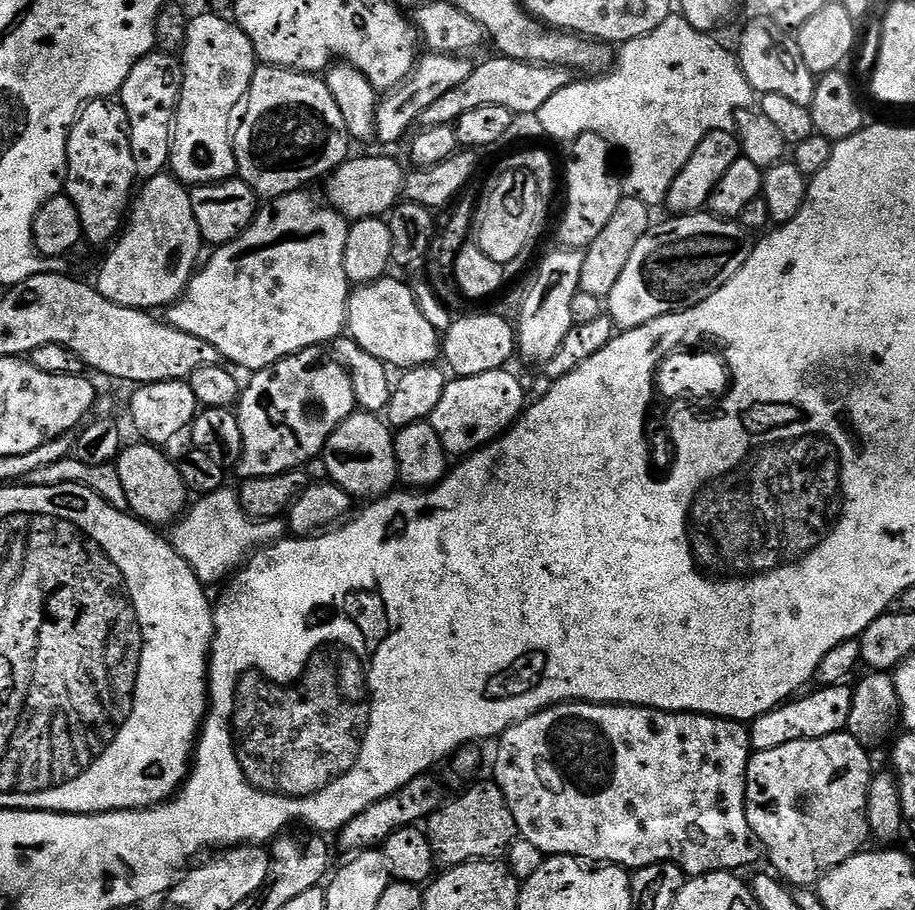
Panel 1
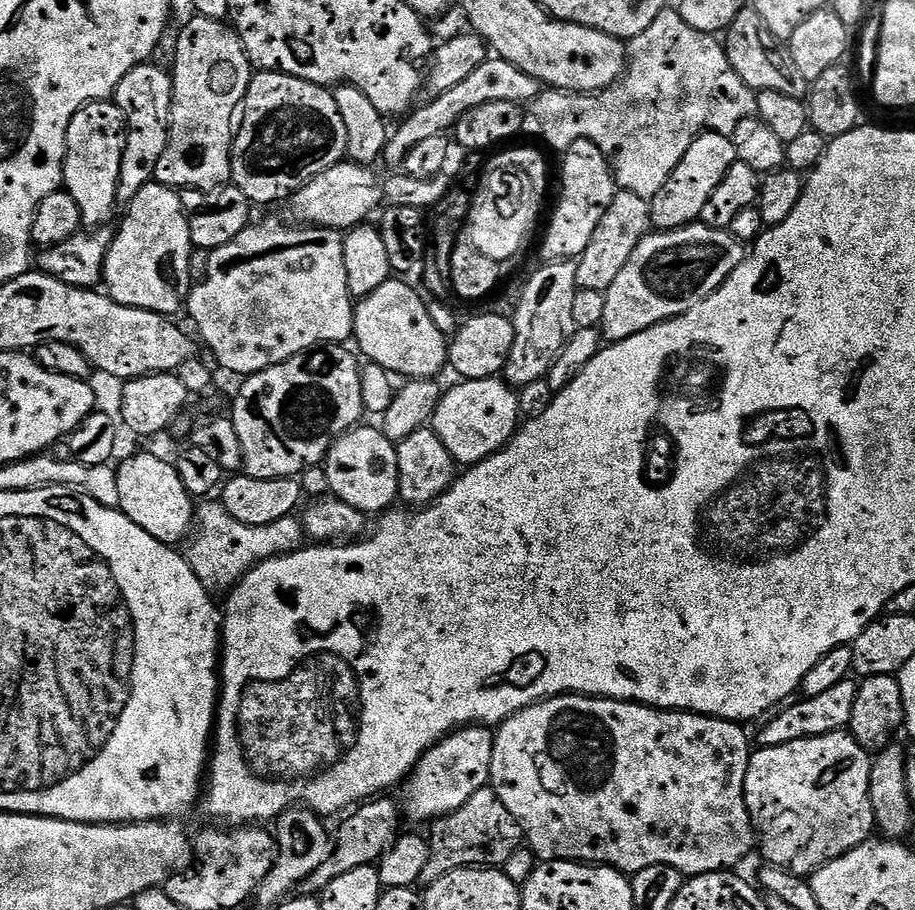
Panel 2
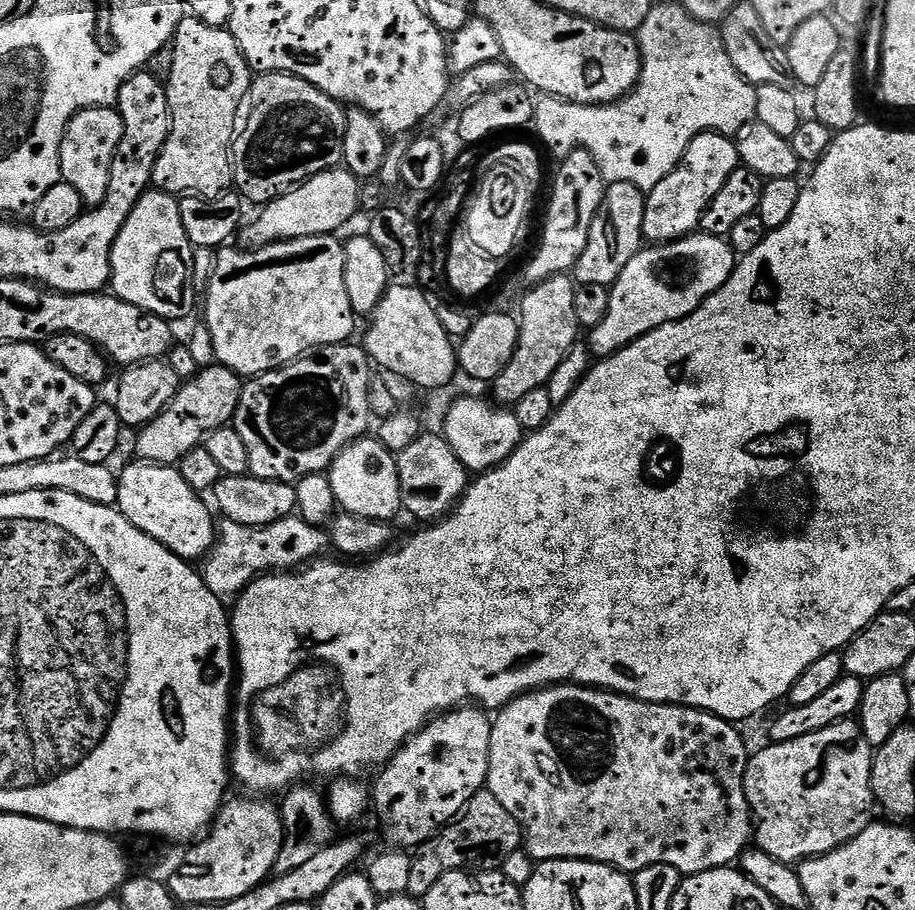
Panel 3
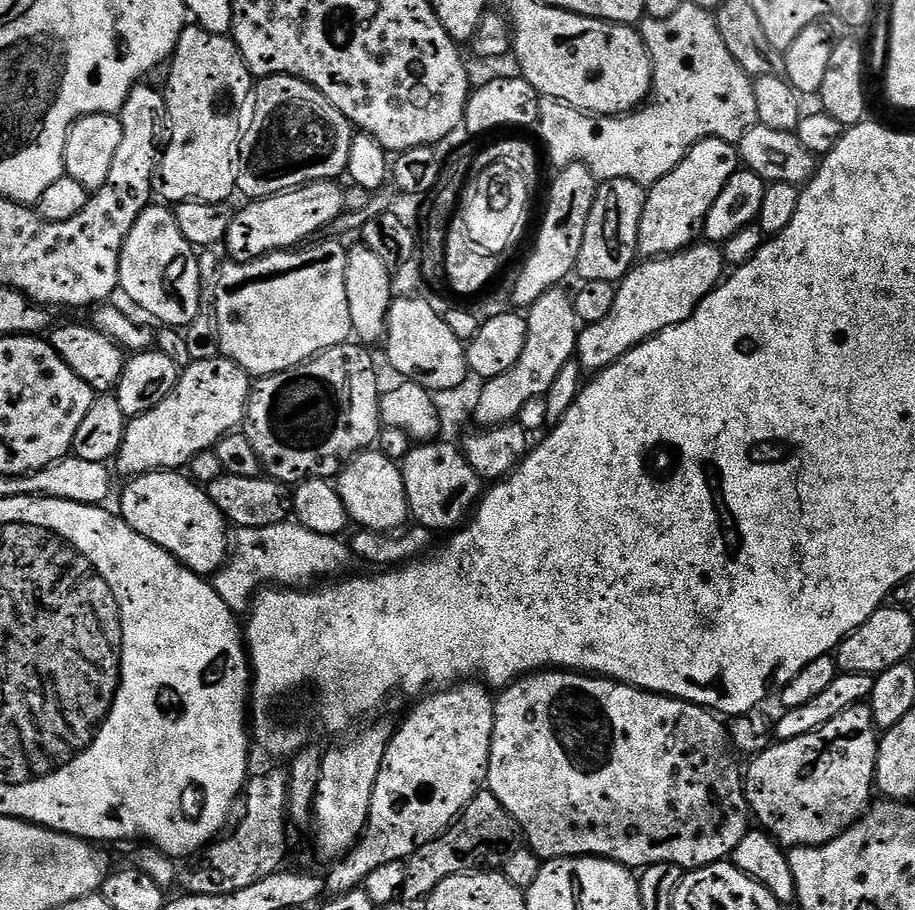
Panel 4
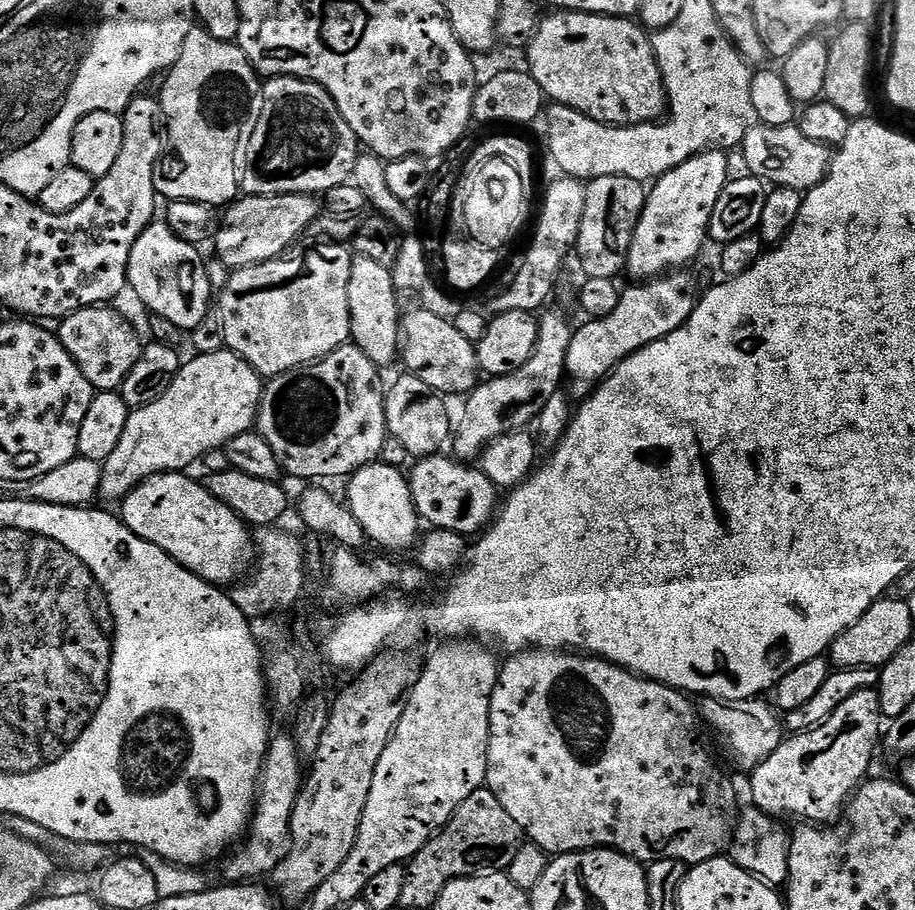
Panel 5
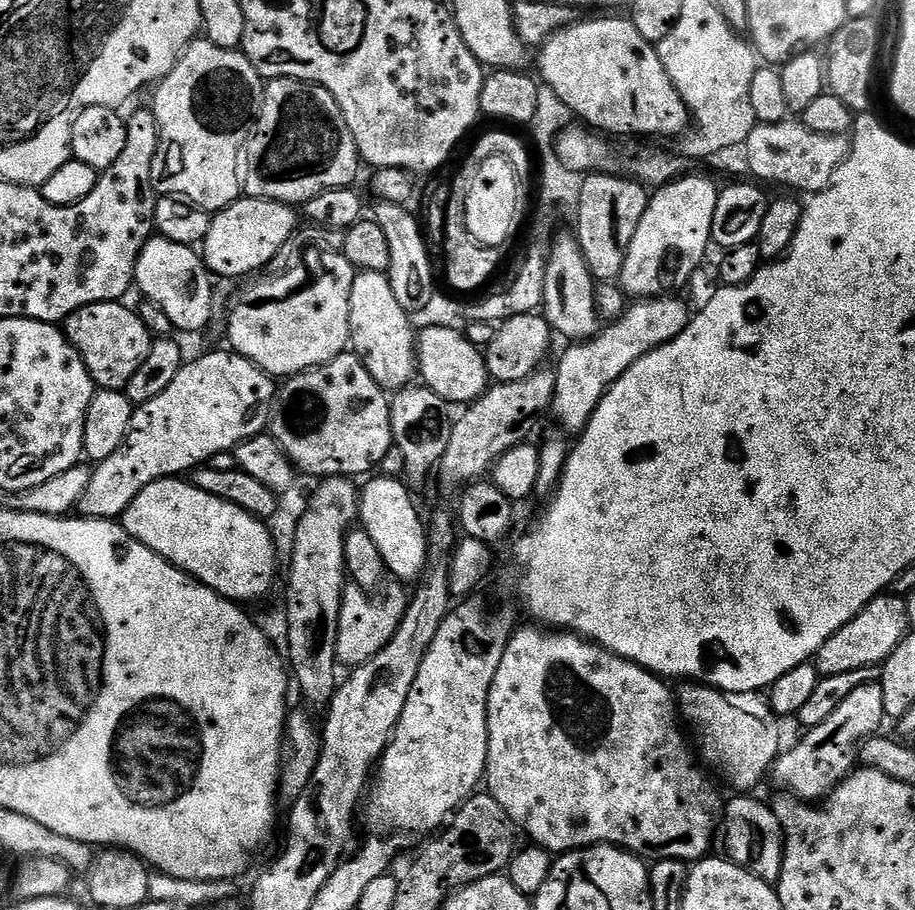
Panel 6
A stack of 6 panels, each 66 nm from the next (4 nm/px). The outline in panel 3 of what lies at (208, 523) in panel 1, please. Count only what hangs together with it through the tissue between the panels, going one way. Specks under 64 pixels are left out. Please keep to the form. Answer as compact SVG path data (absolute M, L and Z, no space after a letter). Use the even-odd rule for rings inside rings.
M299 514L282 518L282 522L265 528L238 526L238 522L221 519L216 529L216 543L202 561L202 575L210 594L232 602L260 576L299 570L323 557L329 548L327 531L304 521Z

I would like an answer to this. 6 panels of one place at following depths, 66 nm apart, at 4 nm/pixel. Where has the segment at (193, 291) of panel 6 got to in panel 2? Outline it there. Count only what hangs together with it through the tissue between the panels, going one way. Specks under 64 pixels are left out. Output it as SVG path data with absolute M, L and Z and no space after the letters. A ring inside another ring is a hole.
M155 182L142 186L138 194L123 209L124 225L115 229L112 244L104 259L103 287L114 302L122 306L134 306L151 312L161 312L163 316L171 317L185 307L188 294L194 287L192 280L192 252L194 245L190 238L188 216L180 201L180 192L175 188L167 188L164 184Z

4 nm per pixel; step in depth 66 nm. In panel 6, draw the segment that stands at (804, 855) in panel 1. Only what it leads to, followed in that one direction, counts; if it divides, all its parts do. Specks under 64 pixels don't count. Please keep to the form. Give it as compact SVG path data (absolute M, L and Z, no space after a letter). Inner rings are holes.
M880 682L863 684L853 690L846 702L816 728L807 729L805 740L800 740L792 749L781 751L770 769L770 780L785 793L805 802L816 802L827 797L858 764L858 746L870 736L877 735L886 723L883 686Z

